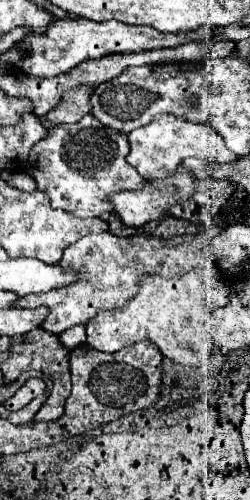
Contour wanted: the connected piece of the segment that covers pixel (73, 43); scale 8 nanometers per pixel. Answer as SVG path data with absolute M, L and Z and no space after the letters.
M60 19L46 31L46 35L36 39L26 39L30 53L16 63L18 69L22 69L28 75L34 77L54 77L60 73L70 71L78 63L86 59L98 59L108 53L136 53L136 51L148 51L148 49L164 49L164 47L178 47L184 43L200 43L208 45L214 37L216 27L198 27L188 33L160 33L152 31L152 27L128 27L126 23L92 23L86 19Z

